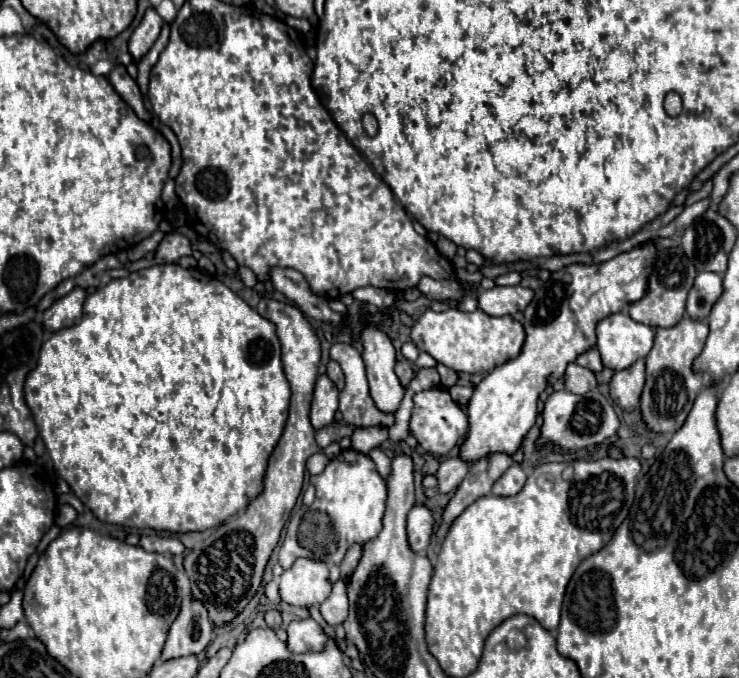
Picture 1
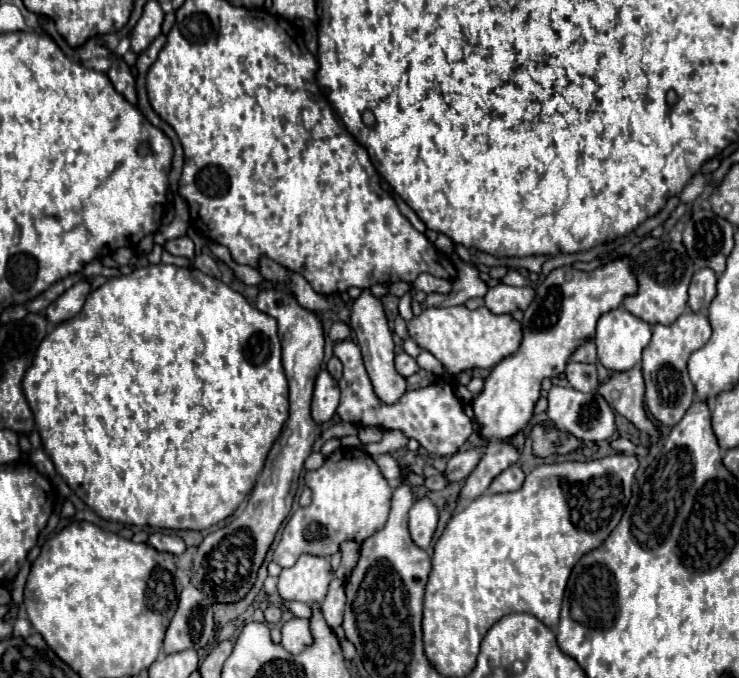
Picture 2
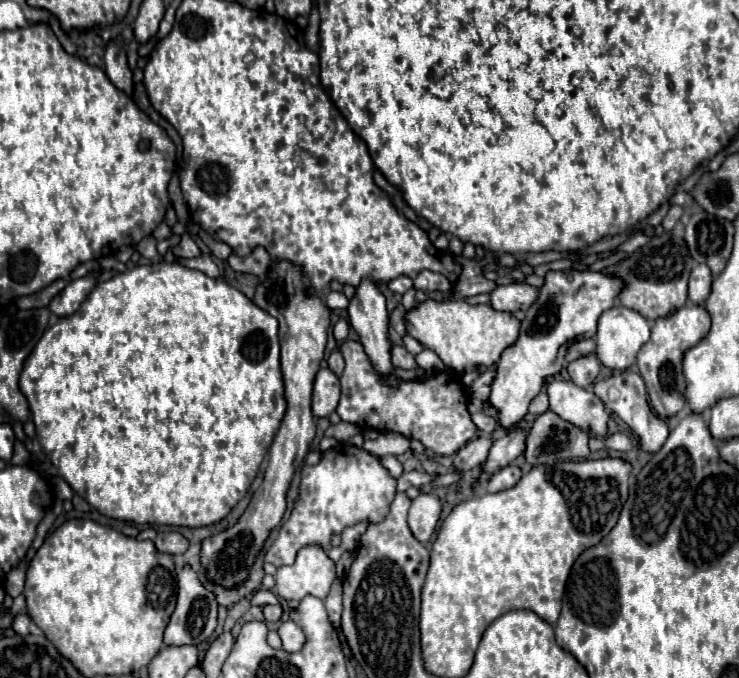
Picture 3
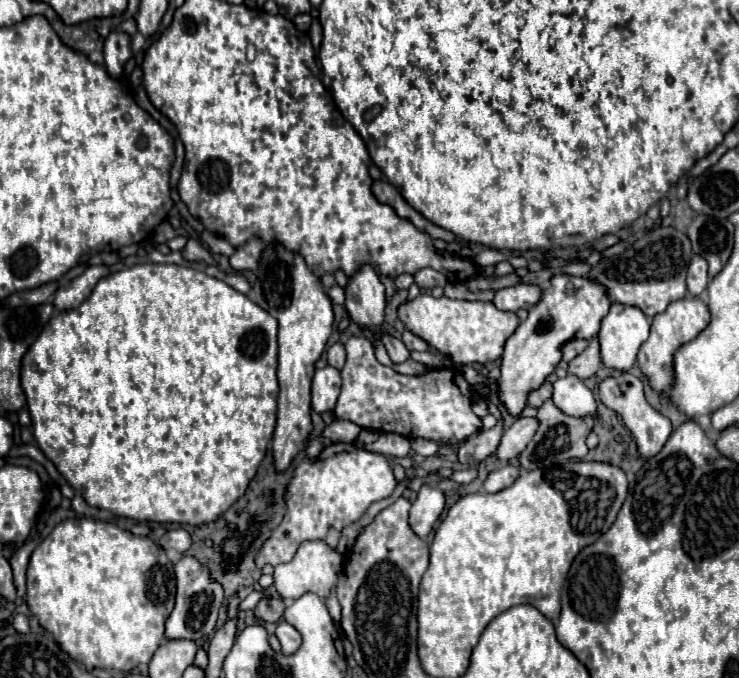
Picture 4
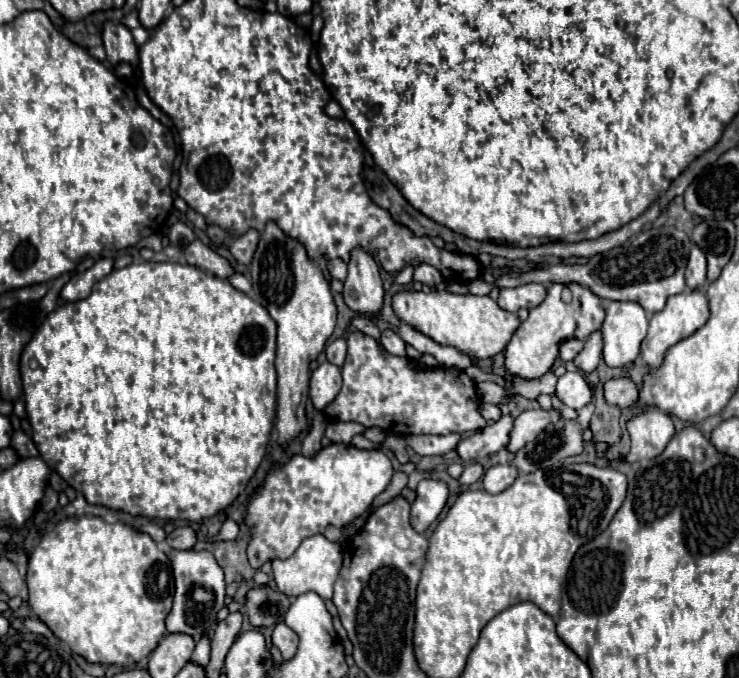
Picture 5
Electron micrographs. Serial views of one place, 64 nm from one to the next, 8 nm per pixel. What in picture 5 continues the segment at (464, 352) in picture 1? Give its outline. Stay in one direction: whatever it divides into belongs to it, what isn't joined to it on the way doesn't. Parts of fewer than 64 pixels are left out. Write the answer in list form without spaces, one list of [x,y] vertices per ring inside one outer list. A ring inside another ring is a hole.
[[[402,290],[392,296],[392,308],[396,316],[430,336],[438,344],[454,346],[472,358],[492,358],[504,352],[508,340],[520,326],[520,320],[514,312],[502,310],[490,296],[474,296],[474,294],[452,294],[448,290],[432,290],[432,292],[416,292]]]

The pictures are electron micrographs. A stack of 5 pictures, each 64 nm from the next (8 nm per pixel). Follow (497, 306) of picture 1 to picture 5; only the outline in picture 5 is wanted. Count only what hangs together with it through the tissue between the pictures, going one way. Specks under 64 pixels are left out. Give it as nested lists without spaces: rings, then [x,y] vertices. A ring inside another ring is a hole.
[[[524,284],[516,288],[502,288],[498,296],[498,306],[508,312],[518,312],[520,308],[536,308],[546,296],[546,286]]]

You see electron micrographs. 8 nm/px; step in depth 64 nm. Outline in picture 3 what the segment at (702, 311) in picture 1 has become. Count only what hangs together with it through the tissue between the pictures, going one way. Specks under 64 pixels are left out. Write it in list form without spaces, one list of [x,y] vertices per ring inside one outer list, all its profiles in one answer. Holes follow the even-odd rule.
[[[706,264],[694,266],[690,272],[690,280],[688,280],[688,298],[694,304],[704,304],[704,300],[710,294],[710,288],[712,288],[710,268]]]

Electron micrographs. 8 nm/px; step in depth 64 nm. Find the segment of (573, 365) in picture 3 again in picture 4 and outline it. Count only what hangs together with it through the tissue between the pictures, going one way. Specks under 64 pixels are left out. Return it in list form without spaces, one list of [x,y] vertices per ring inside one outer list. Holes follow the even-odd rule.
[[[592,338],[588,342],[588,348],[568,364],[568,372],[572,372],[578,378],[586,380],[586,378],[596,374],[600,364],[602,364],[602,360],[600,360],[600,344],[598,344],[598,338]]]

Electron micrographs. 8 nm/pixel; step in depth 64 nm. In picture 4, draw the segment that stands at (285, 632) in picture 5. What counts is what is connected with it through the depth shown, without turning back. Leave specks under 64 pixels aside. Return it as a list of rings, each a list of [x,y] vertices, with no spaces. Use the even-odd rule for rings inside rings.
[[[282,620],[282,622],[278,624],[278,628],[276,628],[276,638],[280,640],[282,654],[286,654],[286,656],[294,654],[294,652],[298,650],[300,642],[302,642],[300,632],[298,632],[294,626],[290,626],[288,622],[284,622],[284,620]]]

